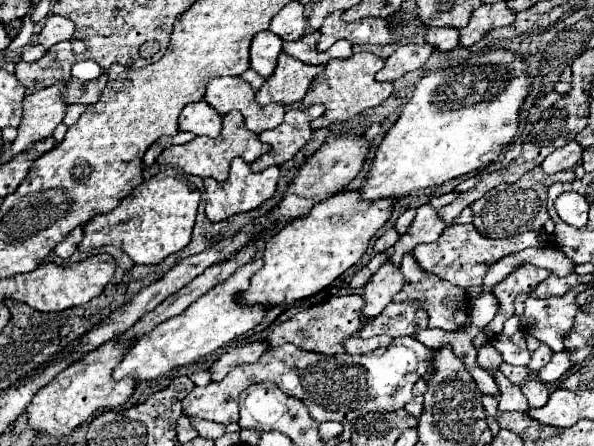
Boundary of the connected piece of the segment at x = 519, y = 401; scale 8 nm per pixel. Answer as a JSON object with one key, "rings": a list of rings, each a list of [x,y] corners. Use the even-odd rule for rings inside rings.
{"rings":[[[494,368],[492,374],[494,374],[494,380],[496,380],[498,388],[500,388],[500,398],[498,398],[500,410],[502,412],[506,412],[506,410],[526,412],[528,410],[528,402],[526,402],[524,394],[520,392],[520,386],[514,386],[512,382],[508,382],[508,378],[498,368]]]}

